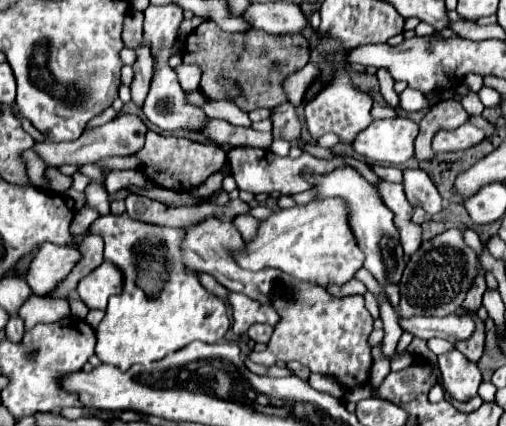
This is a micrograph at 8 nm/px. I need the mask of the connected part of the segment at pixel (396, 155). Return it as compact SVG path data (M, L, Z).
M405 117L373 121L365 133L357 135L353 149L371 161L401 165L413 157L413 141L417 133L417 123Z

